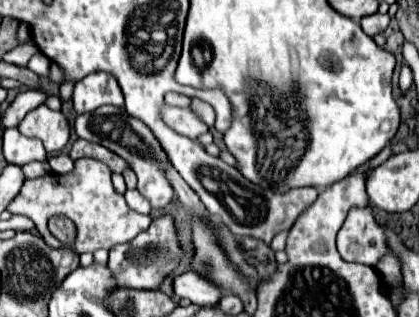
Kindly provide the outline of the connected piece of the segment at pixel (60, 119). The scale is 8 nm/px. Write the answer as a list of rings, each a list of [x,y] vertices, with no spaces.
[[[39,105],[29,111],[19,123],[19,131],[27,137],[37,137],[43,141],[47,153],[63,149],[69,141],[69,123],[61,111],[53,111],[47,105]]]

